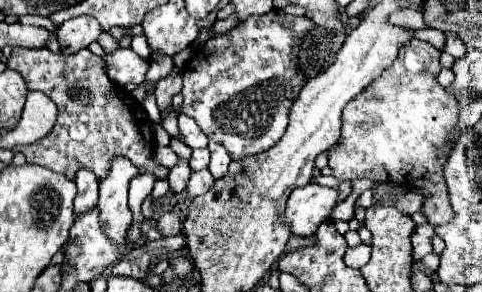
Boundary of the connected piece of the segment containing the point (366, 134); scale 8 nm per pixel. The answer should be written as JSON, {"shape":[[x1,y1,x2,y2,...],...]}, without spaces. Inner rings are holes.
{"shape":[[413,38,403,50,399,50,399,56,391,64,391,68,387,68,371,86,367,86,367,90,363,90,363,94,359,94,355,102,349,102,345,106,341,142,335,146,335,150,329,152,329,166,333,168,335,178,371,178,377,182,395,182,409,190,425,190,429,200,423,206,423,214,433,226,451,220,451,206,443,178,443,162,447,158,437,160,437,150,449,138,451,128,461,114,461,108,451,106,451,98,447,98,445,88,437,82,437,74,441,70,439,54,441,52,435,46,417,38]]}

